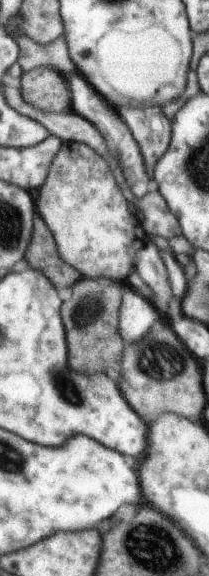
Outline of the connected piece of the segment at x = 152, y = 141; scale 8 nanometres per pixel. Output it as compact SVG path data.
M132 107L118 109L118 116L129 128L142 155L144 168L152 181L158 160L166 152L171 122L162 116L160 107Z

